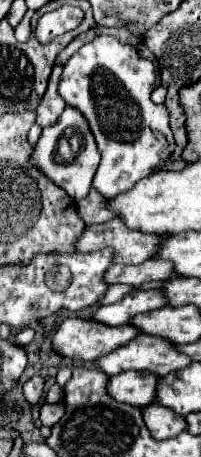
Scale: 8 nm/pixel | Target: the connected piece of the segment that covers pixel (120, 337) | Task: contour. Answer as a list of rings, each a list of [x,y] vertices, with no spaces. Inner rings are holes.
[[[66,318],[52,336],[52,350],[62,358],[92,362],[130,342],[136,334],[136,328],[130,324],[106,326],[94,320]]]

